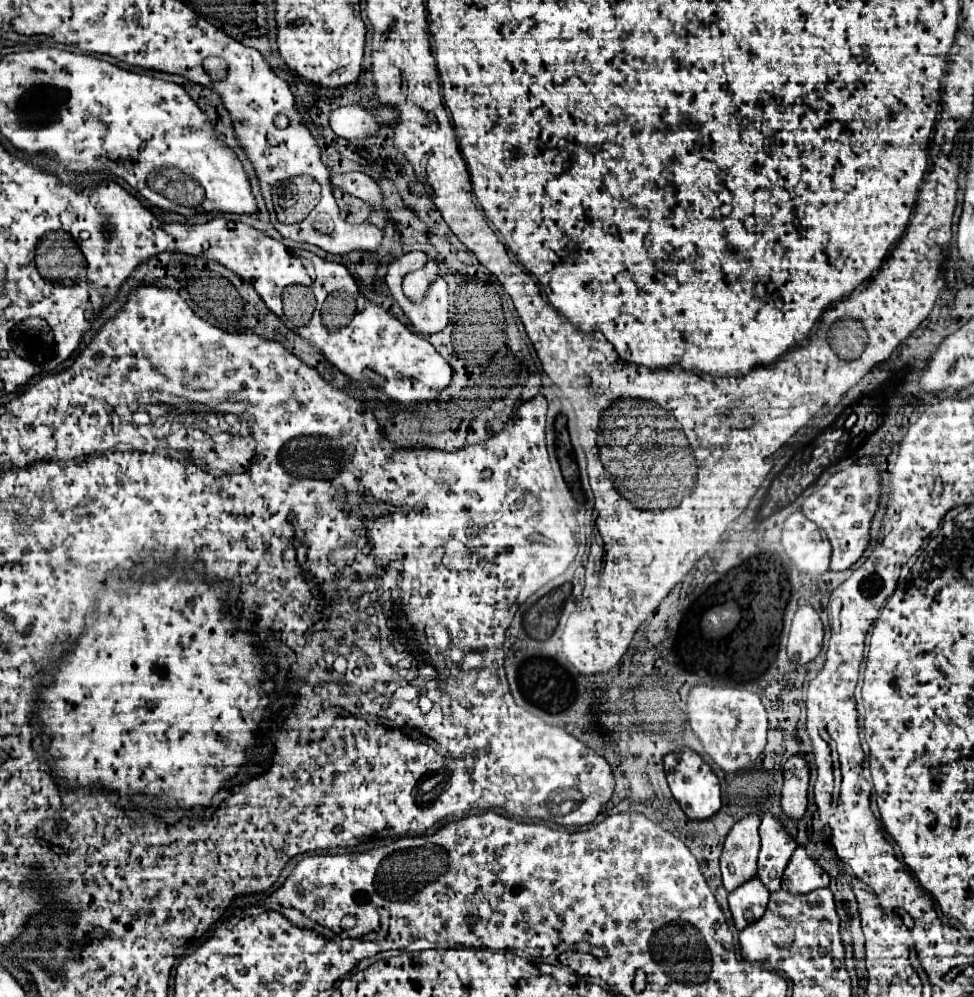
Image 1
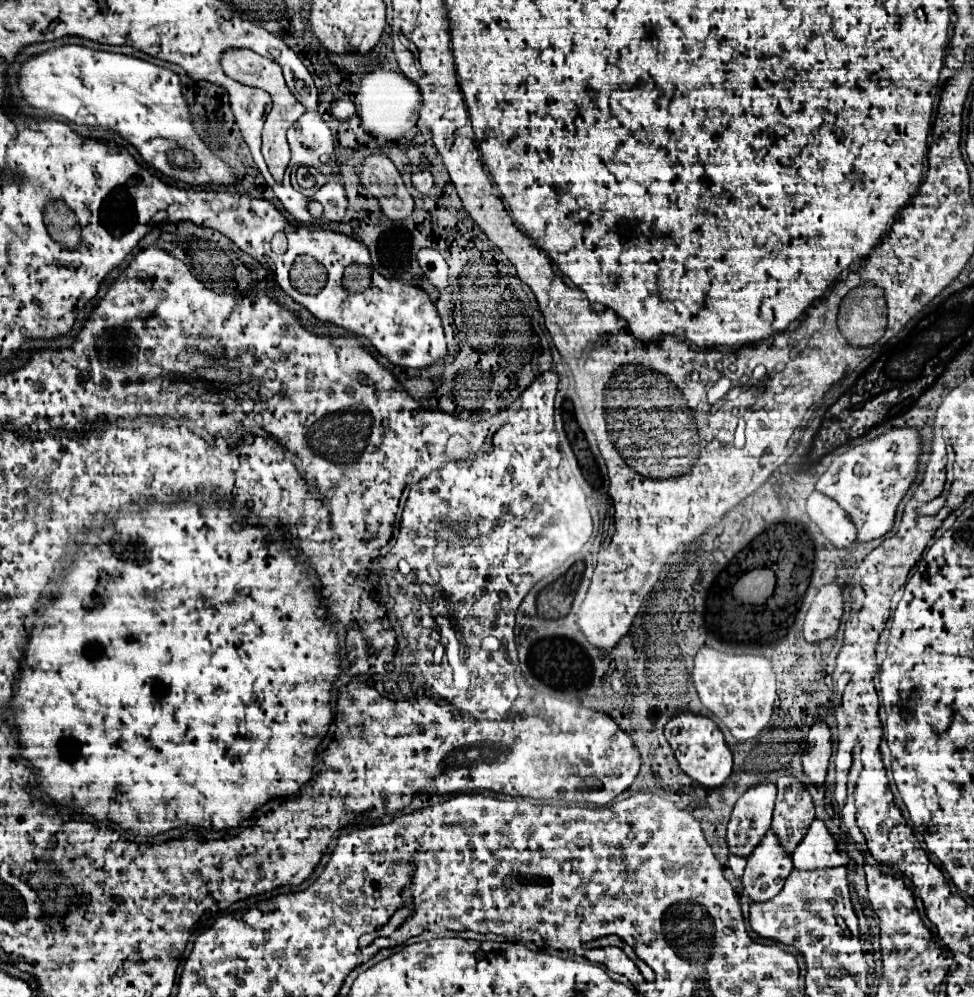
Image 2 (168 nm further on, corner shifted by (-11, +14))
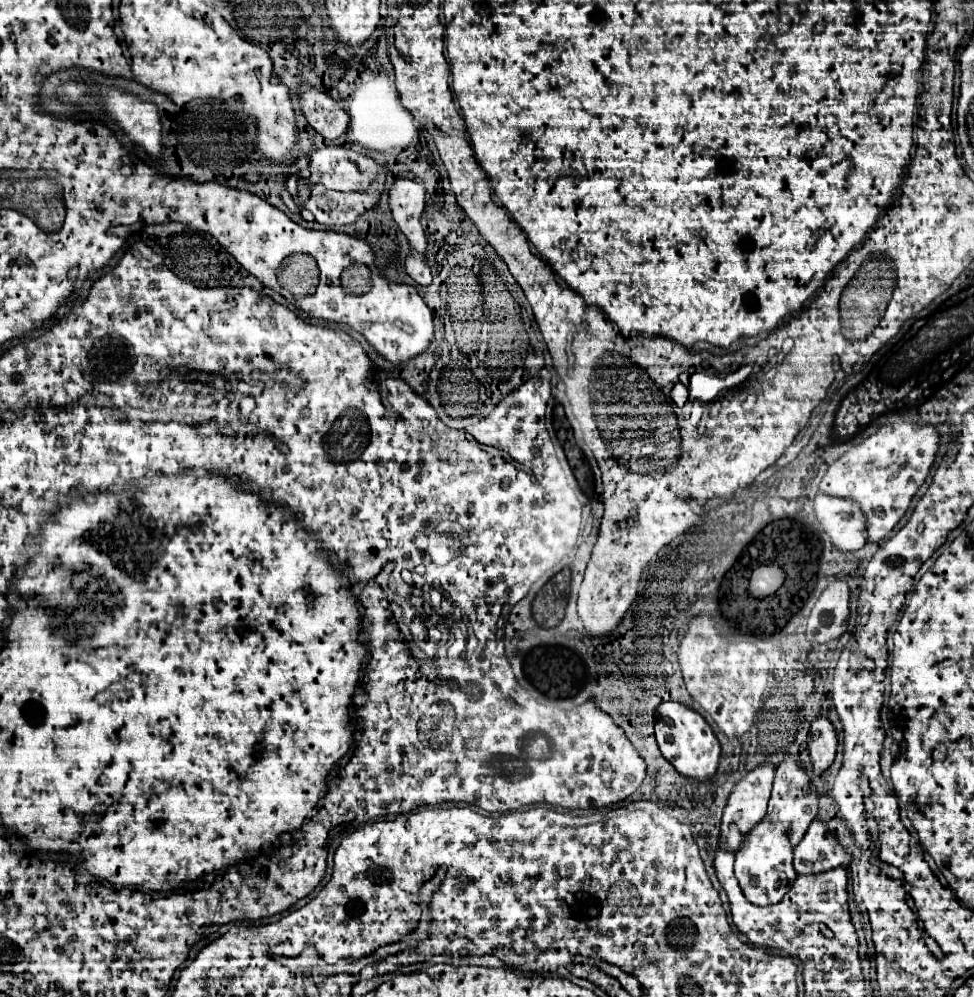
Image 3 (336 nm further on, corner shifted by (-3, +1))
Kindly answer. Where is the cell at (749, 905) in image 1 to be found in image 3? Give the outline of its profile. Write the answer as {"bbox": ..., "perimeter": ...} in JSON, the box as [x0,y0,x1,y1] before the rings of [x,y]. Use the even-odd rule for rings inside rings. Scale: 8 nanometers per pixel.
{"bbox":[735,817,797,905],"perimeter":[[[763,817],[751,833],[743,839],[743,845],[739,847],[739,853],[735,853],[735,877],[739,879],[739,885],[753,905],[773,905],[779,903],[787,889],[797,879],[797,873],[793,869],[793,845],[789,841],[787,829],[783,825],[777,825],[777,821],[771,821],[771,817]]]}

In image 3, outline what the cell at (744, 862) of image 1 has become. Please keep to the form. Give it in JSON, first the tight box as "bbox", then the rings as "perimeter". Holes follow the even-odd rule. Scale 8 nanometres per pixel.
{"bbox":[721,761,775,851],"perimeter":[[[763,761],[761,765],[757,765],[755,769],[751,769],[731,791],[727,805],[725,805],[725,813],[723,813],[723,823],[721,823],[721,841],[731,849],[737,851],[743,835],[753,829],[767,813],[767,801],[771,795],[771,785],[773,785],[773,775],[775,775],[775,765],[771,761]]]}

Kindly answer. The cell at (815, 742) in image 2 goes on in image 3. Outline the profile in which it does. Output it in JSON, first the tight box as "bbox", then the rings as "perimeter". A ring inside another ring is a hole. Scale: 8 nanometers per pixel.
{"bbox":[807,717,837,775],"perimeter":[[[817,717],[811,723],[807,743],[813,759],[813,773],[821,775],[825,769],[829,769],[837,751],[837,733],[833,723],[827,717]]]}

